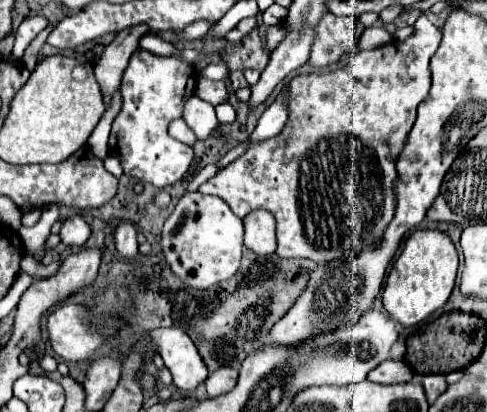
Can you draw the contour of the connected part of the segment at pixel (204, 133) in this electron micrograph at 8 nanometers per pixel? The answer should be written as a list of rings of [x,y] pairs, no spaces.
[[[197,96],[187,98],[183,120],[195,132],[197,140],[207,140],[219,128],[219,120],[215,118],[215,108]]]

